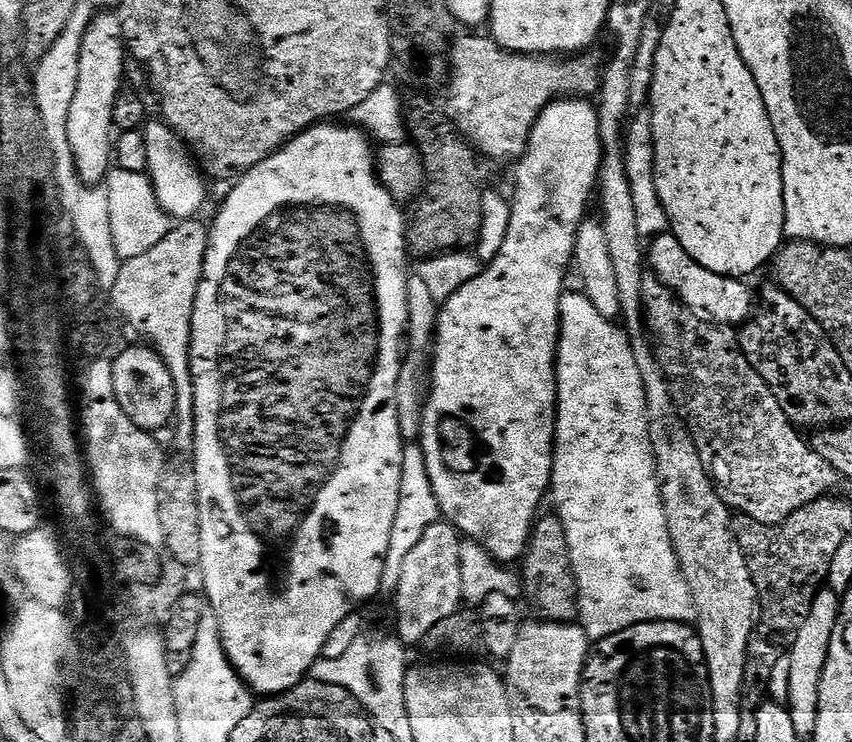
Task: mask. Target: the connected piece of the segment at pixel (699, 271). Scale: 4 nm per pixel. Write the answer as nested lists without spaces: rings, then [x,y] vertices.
[[[674,235],[657,236],[647,245],[646,264],[651,275],[661,280],[681,304],[714,324],[740,326],[753,315],[752,292],[744,285],[747,283],[734,276],[723,276],[706,270],[701,264],[694,262],[690,254],[686,254],[686,250]]]

